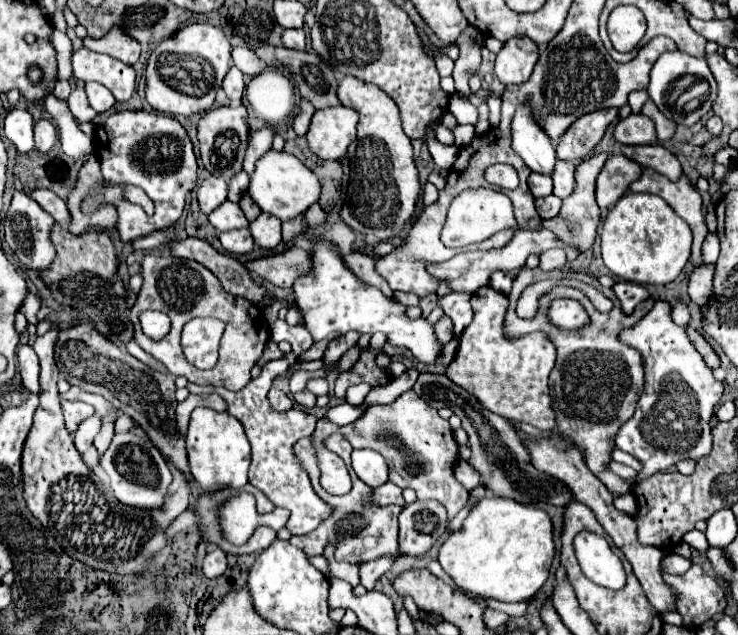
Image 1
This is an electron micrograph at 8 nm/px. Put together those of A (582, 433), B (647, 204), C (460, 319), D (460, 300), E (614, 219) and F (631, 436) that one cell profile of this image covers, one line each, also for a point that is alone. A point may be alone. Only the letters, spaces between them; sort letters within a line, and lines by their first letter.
A
B E
C D
F

